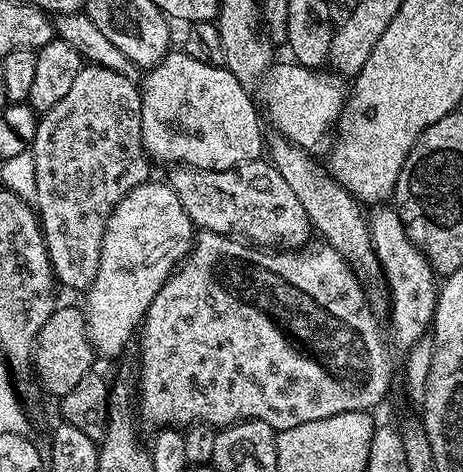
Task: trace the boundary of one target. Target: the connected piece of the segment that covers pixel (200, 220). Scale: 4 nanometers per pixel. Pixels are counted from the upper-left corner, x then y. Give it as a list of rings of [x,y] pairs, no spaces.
[[[267,159],[252,160],[249,164],[240,164],[236,168],[221,172],[183,166],[173,167],[169,172],[172,173],[166,177],[166,183],[178,196],[182,210],[186,210],[197,229],[234,236],[237,240],[265,250],[295,250],[305,247],[313,239],[314,229],[308,221],[306,210],[302,210],[302,202],[298,202],[286,178],[282,178],[282,174],[278,174],[278,170]]]

